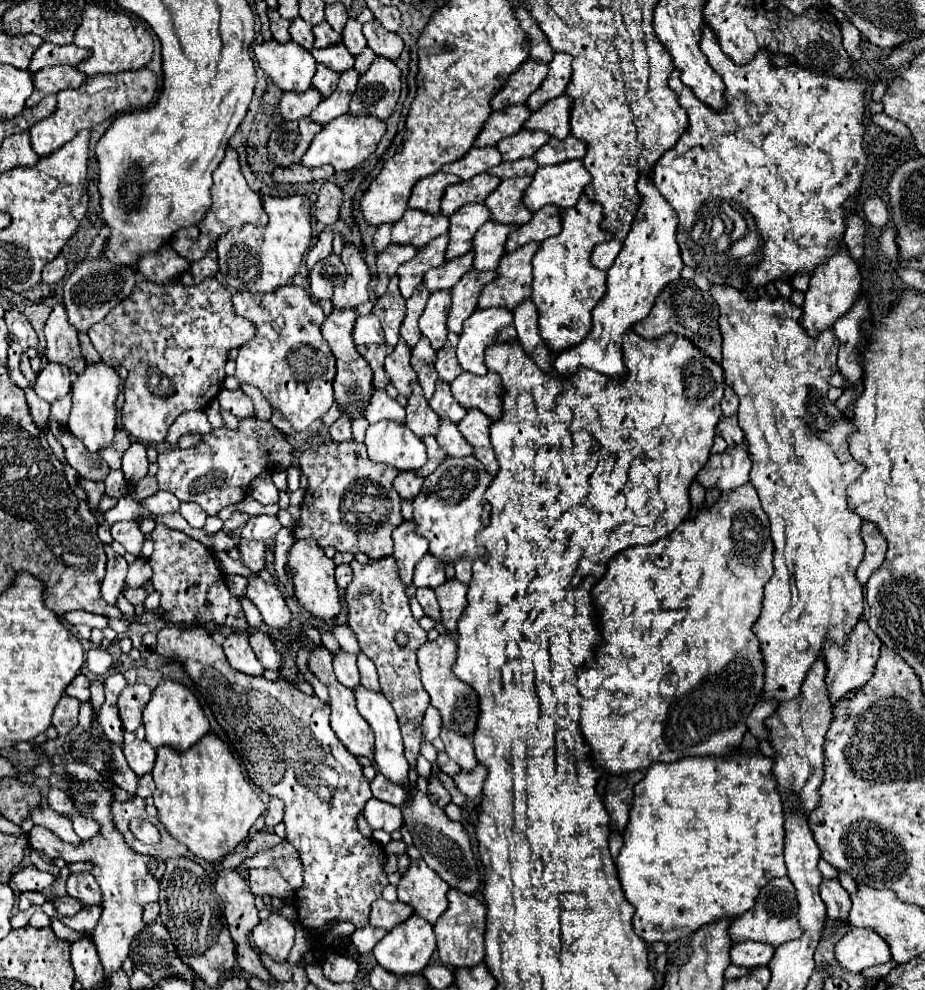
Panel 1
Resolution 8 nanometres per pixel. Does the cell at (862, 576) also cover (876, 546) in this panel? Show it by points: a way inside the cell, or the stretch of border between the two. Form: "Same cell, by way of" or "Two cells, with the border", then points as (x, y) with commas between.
Same cell, by way of (876, 558)

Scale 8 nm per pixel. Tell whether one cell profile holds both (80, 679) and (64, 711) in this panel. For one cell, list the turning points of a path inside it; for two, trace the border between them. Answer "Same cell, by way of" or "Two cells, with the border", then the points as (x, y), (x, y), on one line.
Two cells, with the border (65, 693), (67, 693), (69, 696), (72, 696), (73, 698), (76, 698), (77, 700), (80, 700), (82, 703)

